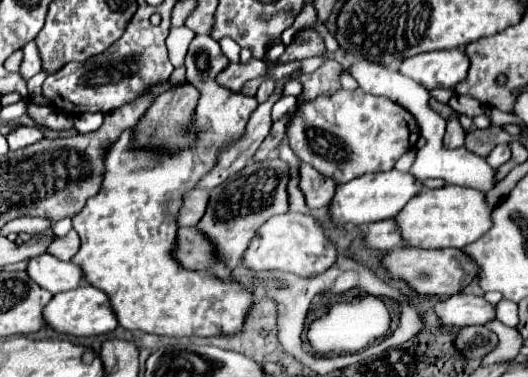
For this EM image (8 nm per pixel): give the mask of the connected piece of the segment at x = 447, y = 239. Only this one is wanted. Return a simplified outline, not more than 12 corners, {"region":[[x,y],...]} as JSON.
{"region":[[422,189],[394,217],[410,247],[462,249],[488,231],[482,191]]}

